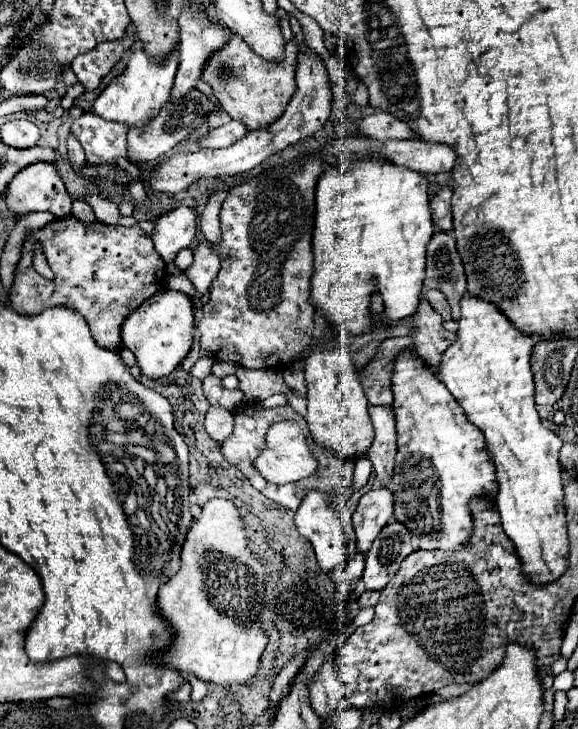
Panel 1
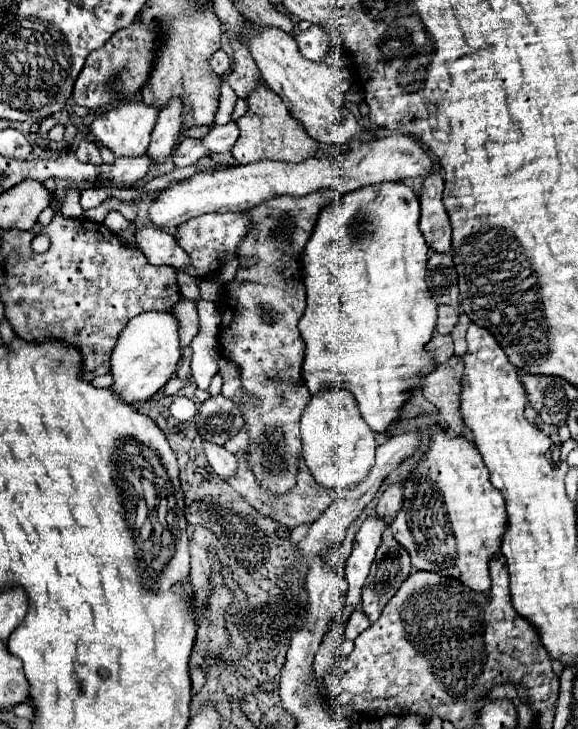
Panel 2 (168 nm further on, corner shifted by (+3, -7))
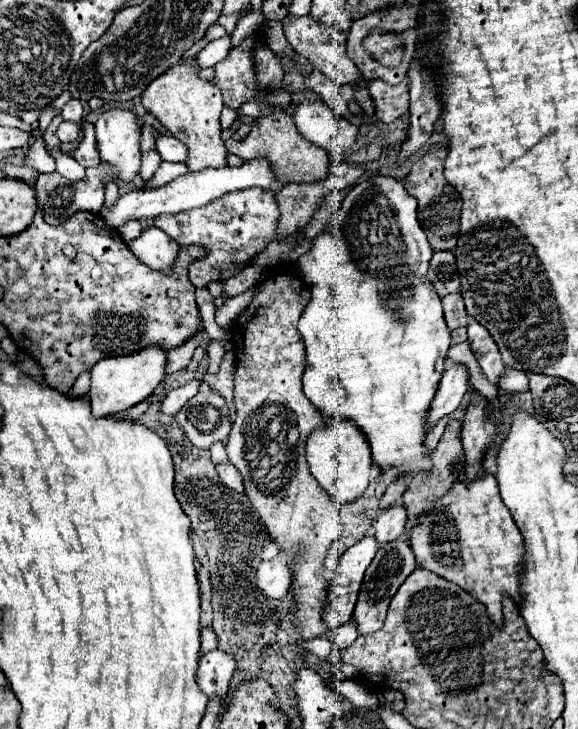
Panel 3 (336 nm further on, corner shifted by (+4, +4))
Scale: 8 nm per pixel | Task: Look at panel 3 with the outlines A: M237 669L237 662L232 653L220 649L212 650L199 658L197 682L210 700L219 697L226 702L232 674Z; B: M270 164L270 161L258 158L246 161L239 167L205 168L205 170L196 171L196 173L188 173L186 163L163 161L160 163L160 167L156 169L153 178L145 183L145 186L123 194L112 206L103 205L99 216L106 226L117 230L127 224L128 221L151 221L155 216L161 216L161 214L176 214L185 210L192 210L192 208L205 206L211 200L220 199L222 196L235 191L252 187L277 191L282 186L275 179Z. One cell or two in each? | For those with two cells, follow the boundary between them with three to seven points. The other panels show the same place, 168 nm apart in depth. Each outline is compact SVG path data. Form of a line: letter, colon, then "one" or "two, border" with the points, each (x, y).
A: one
B: two, border (187, 173), (179, 175), (161, 186), (142, 187)

